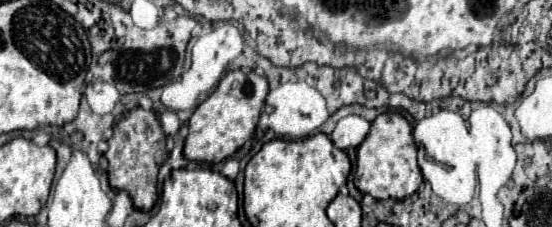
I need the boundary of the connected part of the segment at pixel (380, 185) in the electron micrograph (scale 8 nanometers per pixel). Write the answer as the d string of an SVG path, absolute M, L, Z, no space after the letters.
M381 113L373 123L365 141L357 149L355 187L373 199L405 199L411 197L423 183L417 167L417 145L409 121L399 113Z

